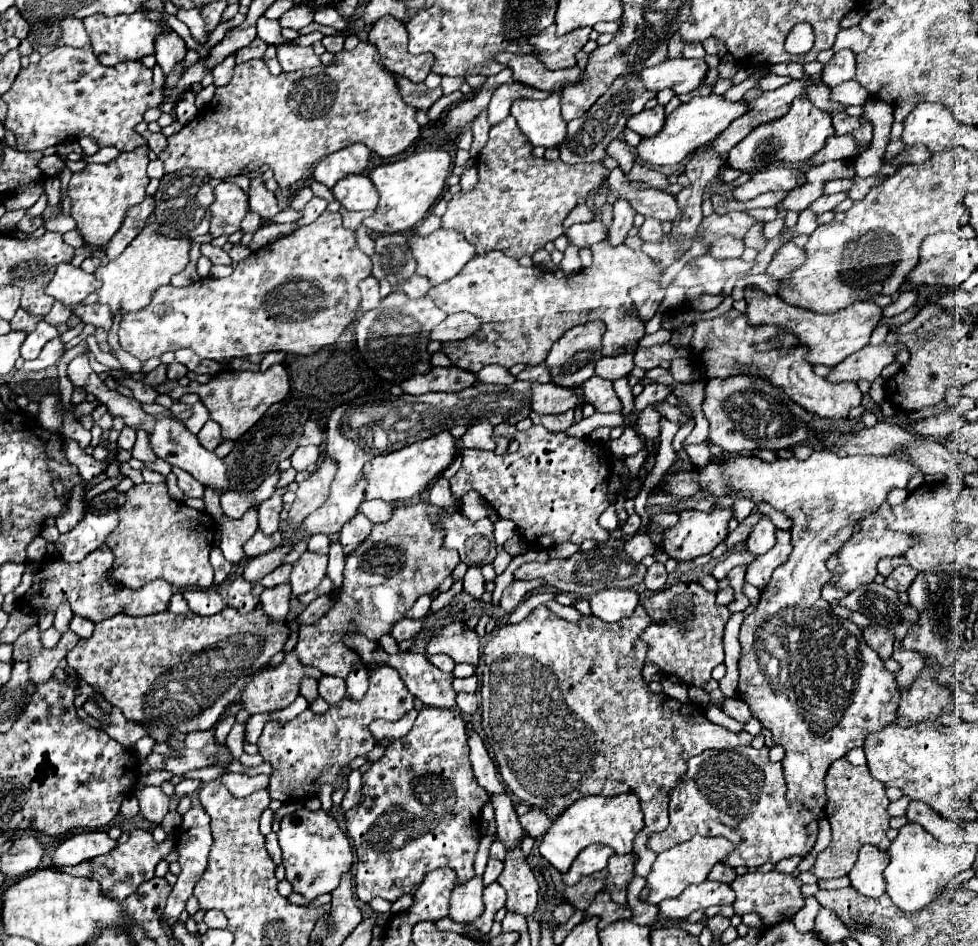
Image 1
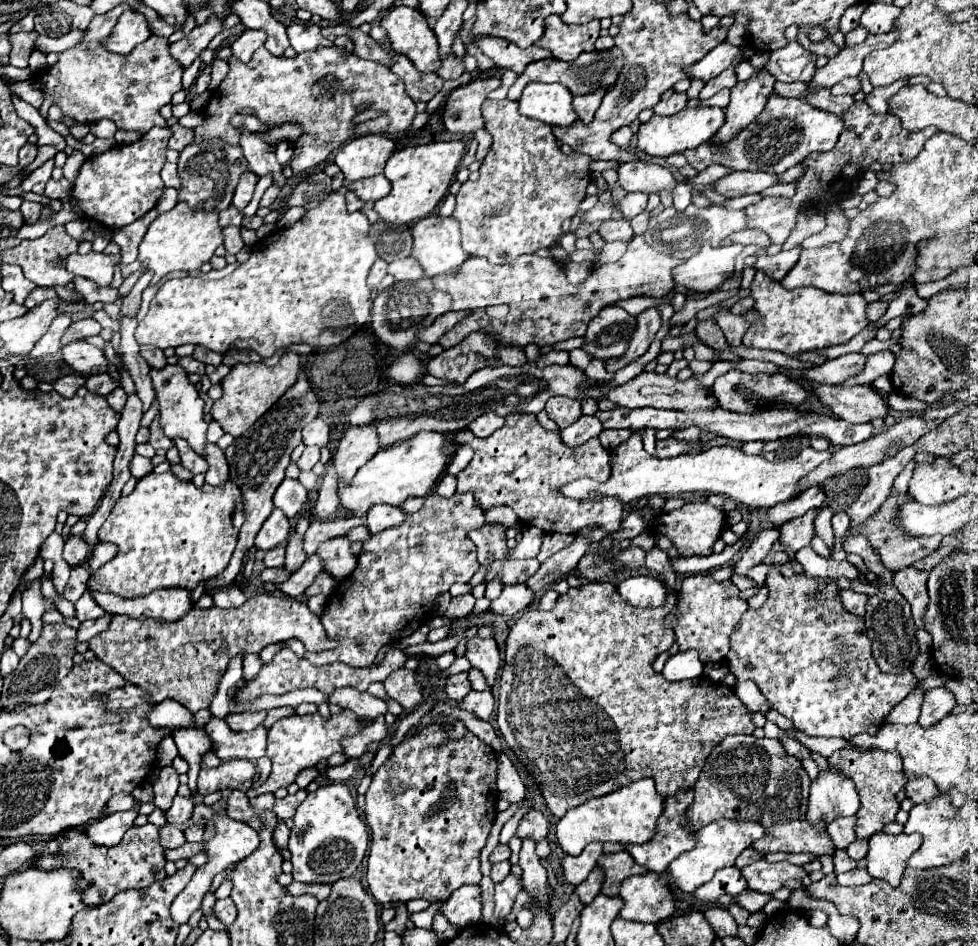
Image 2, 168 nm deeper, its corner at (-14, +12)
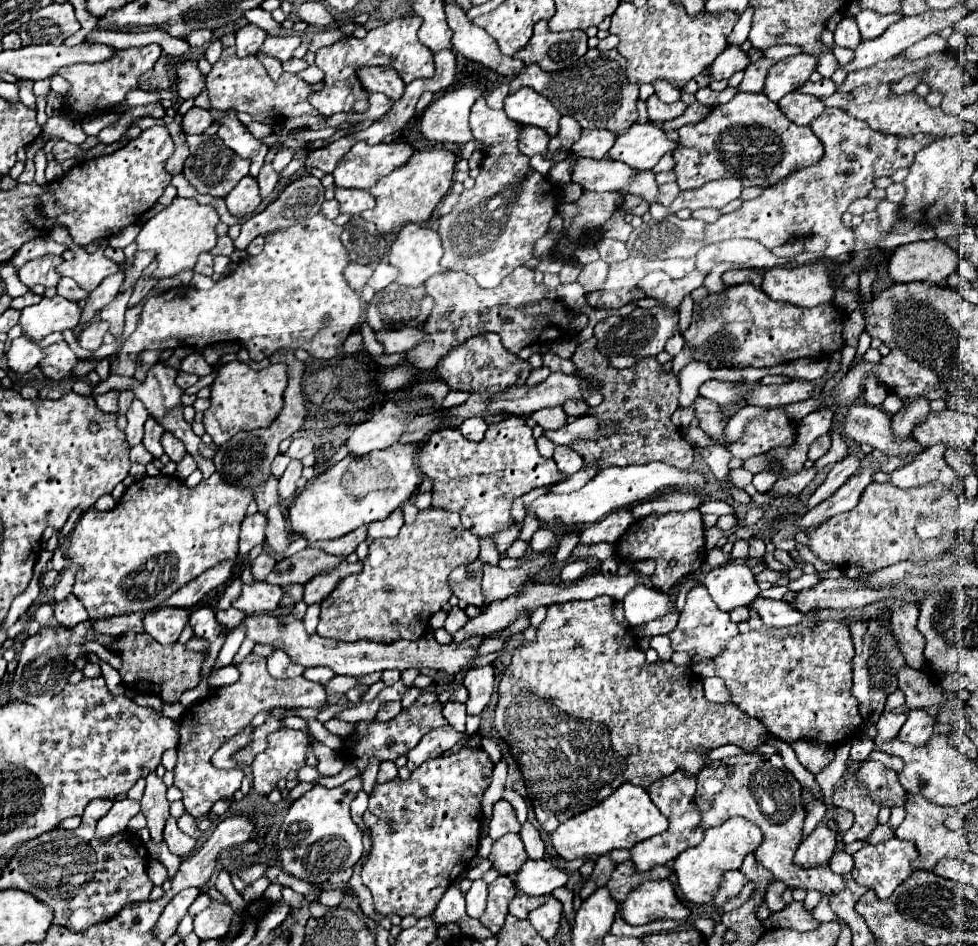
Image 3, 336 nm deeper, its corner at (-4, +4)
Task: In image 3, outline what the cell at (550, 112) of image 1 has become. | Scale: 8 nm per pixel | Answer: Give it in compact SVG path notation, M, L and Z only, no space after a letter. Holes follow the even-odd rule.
M523 87L517 93L507 95L505 113L509 119L519 125L535 125L547 131L547 135L557 135L559 129L559 111L553 107L549 99L533 91L531 87Z

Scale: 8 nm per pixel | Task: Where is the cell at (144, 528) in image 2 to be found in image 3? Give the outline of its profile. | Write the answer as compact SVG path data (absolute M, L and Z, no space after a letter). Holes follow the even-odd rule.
M219 473L203 479L197 487L187 487L185 481L157 475L143 477L125 489L121 501L111 511L87 509L77 521L67 557L79 567L73 583L73 595L83 603L91 619L109 619L115 615L129 615L135 611L155 609L165 597L199 577L213 565L237 557L239 525L253 501L253 491L241 485L227 485Z

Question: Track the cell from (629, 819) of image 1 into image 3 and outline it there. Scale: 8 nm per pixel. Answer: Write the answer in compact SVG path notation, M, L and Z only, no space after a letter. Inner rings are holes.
M621 785L617 787L605 801L599 805L583 811L581 815L561 823L557 831L551 835L553 847L559 857L565 861L577 857L591 857L591 855L605 855L613 849L631 849L639 841L645 841L653 835L659 835L667 829L667 819L661 815L657 805L651 801L649 793L637 785Z

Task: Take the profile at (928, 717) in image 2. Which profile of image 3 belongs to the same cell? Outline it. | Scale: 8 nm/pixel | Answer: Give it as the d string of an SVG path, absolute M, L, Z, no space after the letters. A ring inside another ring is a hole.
M923 709L909 711L907 721L901 727L897 739L907 741L915 747L925 747L931 737L933 737L933 719Z

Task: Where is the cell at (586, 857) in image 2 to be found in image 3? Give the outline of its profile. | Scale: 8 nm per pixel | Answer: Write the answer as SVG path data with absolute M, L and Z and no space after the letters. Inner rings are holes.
M527 859L515 873L513 885L519 893L537 897L537 895L551 895L557 887L563 887L567 879L569 879L567 873L549 865L547 861Z

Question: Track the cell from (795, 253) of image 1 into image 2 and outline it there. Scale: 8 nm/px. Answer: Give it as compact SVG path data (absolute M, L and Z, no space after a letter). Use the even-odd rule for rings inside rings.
M795 245L793 249L789 251L781 251L777 255L767 255L767 257L759 257L755 261L755 269L767 273L771 279L775 281L781 281L785 277L785 273L797 263L799 259L799 253L801 253L801 245Z

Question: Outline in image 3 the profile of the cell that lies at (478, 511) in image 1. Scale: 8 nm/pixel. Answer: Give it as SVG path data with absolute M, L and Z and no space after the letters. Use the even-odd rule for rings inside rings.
M483 537L483 539L481 539L481 553L479 553L479 559L481 559L481 563L487 563L487 565L497 565L497 563L499 563L497 547L493 545L493 541L491 541L489 537Z

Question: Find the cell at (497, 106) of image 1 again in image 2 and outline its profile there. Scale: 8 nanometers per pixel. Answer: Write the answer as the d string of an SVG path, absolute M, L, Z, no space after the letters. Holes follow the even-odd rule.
M613 47L609 51L599 51L599 53L597 51L581 53L571 63L561 63L561 61L555 61L555 59L535 61L535 63L527 65L527 69L517 77L517 81L511 85L507 97L511 101L519 101L525 85L531 83L531 81L539 81L539 83L563 83L573 95L583 95L583 93L589 93L591 89L597 89L597 87L611 89L611 83L615 83L621 67L623 67L623 55L621 55L621 51L617 47Z

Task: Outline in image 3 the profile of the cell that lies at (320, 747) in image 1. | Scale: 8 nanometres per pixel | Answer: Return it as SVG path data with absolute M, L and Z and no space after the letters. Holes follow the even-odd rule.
M279 729L269 735L269 747L251 763L253 789L259 795L269 795L277 781L289 773L299 771L305 765L305 753L309 749L307 733L295 729Z

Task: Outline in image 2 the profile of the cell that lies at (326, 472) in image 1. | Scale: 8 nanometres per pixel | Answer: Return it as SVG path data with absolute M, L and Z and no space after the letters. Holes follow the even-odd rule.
M371 425L367 427L349 427L339 441L337 453L333 457L333 467L337 471L337 481L349 483L357 469L369 461L371 455L379 451L377 433Z

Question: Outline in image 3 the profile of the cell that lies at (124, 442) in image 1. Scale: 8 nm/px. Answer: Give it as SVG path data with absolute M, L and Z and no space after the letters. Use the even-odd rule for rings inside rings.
M135 445L129 455L131 455L131 461L133 461L133 463L143 463L143 465L147 465L147 463L153 461L153 455L149 455L149 453L143 449L143 445Z

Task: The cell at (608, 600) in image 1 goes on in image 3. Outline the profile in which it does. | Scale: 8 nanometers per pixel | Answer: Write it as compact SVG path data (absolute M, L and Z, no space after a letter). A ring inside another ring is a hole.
M635 585L633 591L629 591L623 599L625 607L625 619L631 627L645 625L657 617L667 615L673 609L673 599L667 593L655 591L645 585Z

